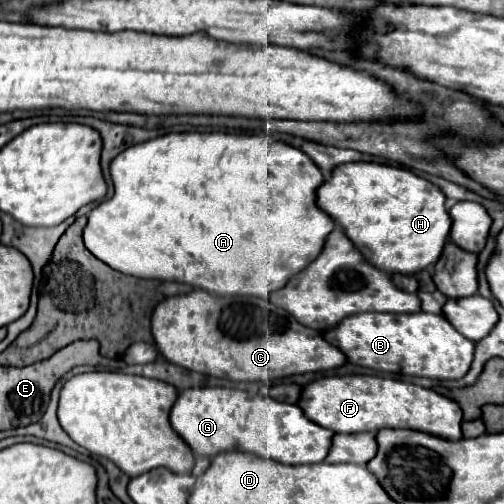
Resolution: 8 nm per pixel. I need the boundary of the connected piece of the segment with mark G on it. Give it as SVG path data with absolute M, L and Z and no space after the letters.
M195 387L183 389L171 409L171 427L195 455L217 455L221 451L247 451L285 465L321 463L331 447L333 431L309 421L297 405L271 397L249 397L239 389Z

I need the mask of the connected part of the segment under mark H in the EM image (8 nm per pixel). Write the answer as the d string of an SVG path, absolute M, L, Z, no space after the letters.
M383 163L337 165L331 171L331 177L317 189L317 205L345 229L345 235L355 243L355 247L371 265L389 273L415 275L425 267L437 263L451 229L451 217L445 209L445 195L439 191L439 187L395 165Z

